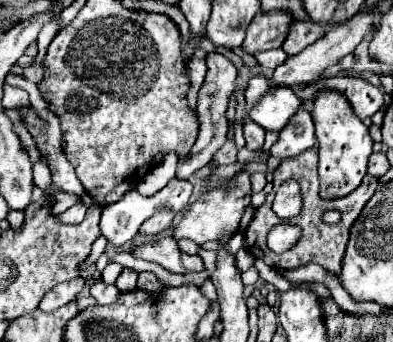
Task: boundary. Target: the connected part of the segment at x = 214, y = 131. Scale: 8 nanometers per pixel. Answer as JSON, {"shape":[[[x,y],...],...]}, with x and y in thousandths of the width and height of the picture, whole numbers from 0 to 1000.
{"shape":[[[529,158],[524,170],[527,213],[524,234],[509,257],[504,275],[504,351],[509,351],[509,398],[494,421],[494,433],[478,444],[478,456],[463,462],[463,474],[453,474],[448,491],[448,520],[483,520],[499,497],[509,497],[514,485],[524,485],[539,456],[550,450],[550,439],[575,415],[575,392],[580,392],[580,351],[575,351],[575,316],[580,316],[580,287],[590,281],[595,257],[601,257],[603,202],[588,178],[560,158]]]}

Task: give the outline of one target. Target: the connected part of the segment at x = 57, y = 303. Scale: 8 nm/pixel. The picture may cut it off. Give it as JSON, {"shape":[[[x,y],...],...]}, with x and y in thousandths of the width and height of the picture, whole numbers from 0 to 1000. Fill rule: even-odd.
{"shape":[[[188,813],[178,825],[158,825],[148,836],[137,836],[97,889],[97,906],[142,906],[163,889],[173,889],[178,877],[193,871],[193,860],[209,848],[214,825],[204,813]]]}

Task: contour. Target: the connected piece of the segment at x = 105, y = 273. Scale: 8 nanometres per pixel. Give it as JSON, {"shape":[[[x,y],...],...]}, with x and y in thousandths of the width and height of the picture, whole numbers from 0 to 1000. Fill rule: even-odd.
{"shape":[[[280,766],[260,792],[260,819],[272,830],[290,830],[313,781],[293,766]]]}

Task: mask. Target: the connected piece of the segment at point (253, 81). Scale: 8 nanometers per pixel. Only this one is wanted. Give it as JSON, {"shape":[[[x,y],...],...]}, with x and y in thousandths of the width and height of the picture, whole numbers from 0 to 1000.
{"shape":[[[667,216],[636,228],[631,263],[626,263],[626,304],[631,304],[631,322],[662,298],[662,287],[667,287],[667,275],[672,275],[672,263],[677,263],[682,251],[687,251],[687,234],[682,234],[677,222],[667,222]]]}

